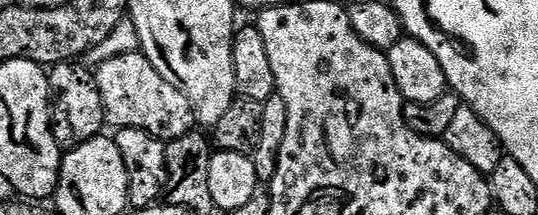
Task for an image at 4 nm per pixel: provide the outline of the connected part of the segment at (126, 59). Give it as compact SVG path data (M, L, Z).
M142 51L126 52L109 58L94 69L93 75L101 94L106 123L110 127L112 124L112 129L145 130L159 140L170 142L188 136L196 127L195 111L189 98L185 98L177 86L169 86L169 82L165 82L165 78L153 70L149 58L145 58Z

